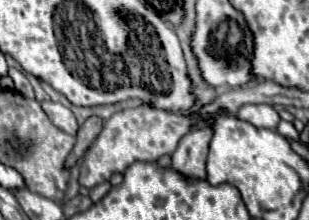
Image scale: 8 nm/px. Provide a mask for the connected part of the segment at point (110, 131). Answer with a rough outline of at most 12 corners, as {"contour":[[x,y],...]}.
{"contour":[[151,105],[113,113],[83,159],[95,187],[133,161],[171,155],[181,113]]}

